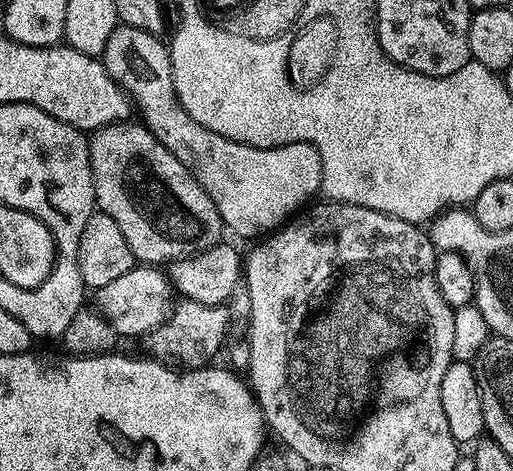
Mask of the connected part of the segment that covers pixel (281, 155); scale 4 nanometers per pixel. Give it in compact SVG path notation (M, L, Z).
M118 25L113 28L105 43L103 62L109 76L118 87L129 96L132 106L141 116L140 122L160 140L169 151L179 157L179 161L195 172L197 179L211 197L221 214L221 222L237 235L259 235L280 228L288 215L304 201L308 195L317 195L321 186L321 162L319 153L309 143L286 143L284 147L253 147L249 143L236 143L223 137L195 121L181 107L173 88L173 66L169 60L169 48L157 40L152 31L141 27Z

